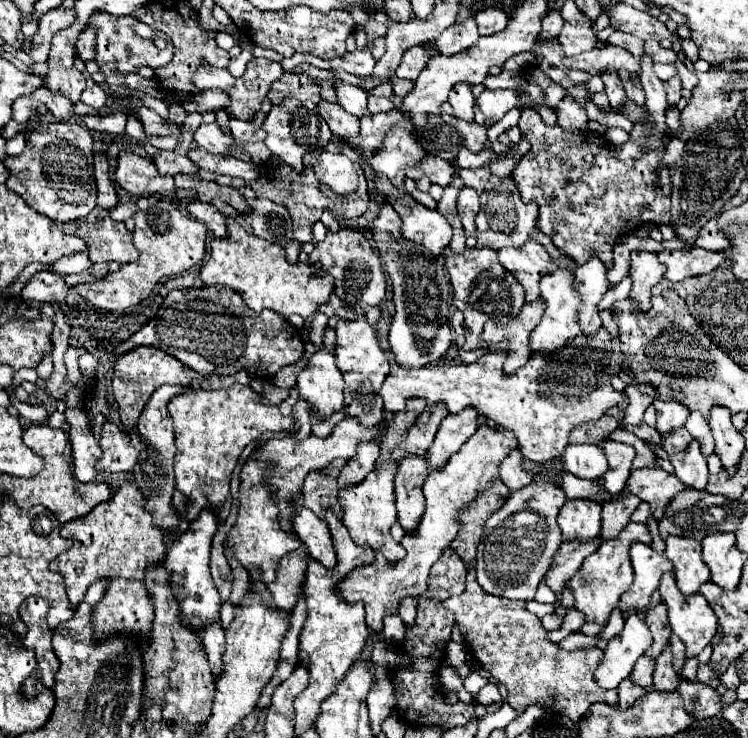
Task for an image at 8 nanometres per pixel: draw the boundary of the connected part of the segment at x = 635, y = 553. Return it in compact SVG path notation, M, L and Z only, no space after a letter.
M643 543L631 545L631 563L635 569L635 581L631 589L619 599L617 607L621 613L627 613L629 609L643 611L649 605L653 591L659 587L661 575L673 571L673 563L665 555L655 553L649 545Z

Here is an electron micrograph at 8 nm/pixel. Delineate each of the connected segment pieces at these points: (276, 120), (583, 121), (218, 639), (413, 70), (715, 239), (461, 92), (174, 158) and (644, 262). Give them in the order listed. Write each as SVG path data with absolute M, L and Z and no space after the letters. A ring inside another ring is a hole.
M285 99L279 105L275 105L267 113L263 129L267 131L265 145L269 147L269 151L275 157L279 157L281 161L285 161L287 165L291 165L297 173L303 171L301 159L305 153L323 151L325 145L333 139L333 133L329 131L325 121L321 121L321 115L317 113L317 105L315 103L301 103L297 99Z
M565 97L557 109L557 123L565 129L565 131L585 131L587 129L587 114L586 110L573 101L573 97Z
M217 623L209 625L205 639L203 639L203 645L205 645L207 661L211 665L213 679L219 679L221 667L223 667L223 653L225 653L225 635L223 635L223 629Z
M411 47L405 51L401 65L397 67L395 75L399 79L409 79L415 81L421 73L421 69L425 69L425 61L429 61L429 55L425 53L423 47Z
M711 219L711 221L699 231L699 239L697 239L695 247L703 247L703 249L709 249L709 251L723 251L723 249L729 247L729 241L727 241L725 235L721 233L717 221Z
M455 85L449 93L449 103L453 107L453 115L463 121L473 121L473 105L475 97L471 95L471 85Z
M159 151L155 157L153 157L159 173L165 177L165 175L177 175L177 173L185 173L185 175L197 175L199 173L199 167L193 165L187 157L183 155L177 155L173 151Z
M641 251L637 255L631 255L629 277L633 281L633 287L629 299L637 303L639 311L651 309L651 287L661 281L661 273L665 273L665 267L657 261L657 253Z

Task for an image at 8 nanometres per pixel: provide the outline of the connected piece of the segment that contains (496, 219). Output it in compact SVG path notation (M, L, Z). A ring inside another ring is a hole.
M491 177L485 185L485 193L481 195L481 211L477 215L477 247L491 247L491 249L503 249L503 247L523 247L527 239L535 239L541 243L546 251L555 258L558 265L563 269L575 271L577 266L557 249L547 235L537 231L537 205L523 203L521 195L517 193L517 185L513 185L513 179L499 179Z

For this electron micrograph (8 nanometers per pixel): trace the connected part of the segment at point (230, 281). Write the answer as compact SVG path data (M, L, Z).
M231 217L227 219L227 229L229 237L215 239L211 243L209 261L199 271L203 285L225 285L239 293L251 311L261 313L263 309L271 309L283 319L289 319L291 315L301 315L303 319L309 319L313 313L319 311L321 305L329 301L335 288L330 274L317 275L317 269L305 263L291 265L285 259L283 247L249 235Z

